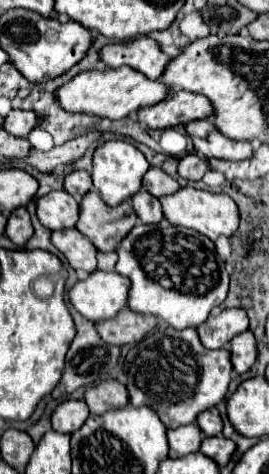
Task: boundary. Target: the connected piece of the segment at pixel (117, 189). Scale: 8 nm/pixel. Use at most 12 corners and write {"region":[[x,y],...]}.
{"region":[[125,140],[93,152],[93,186],[109,206],[141,188],[149,162]]}

